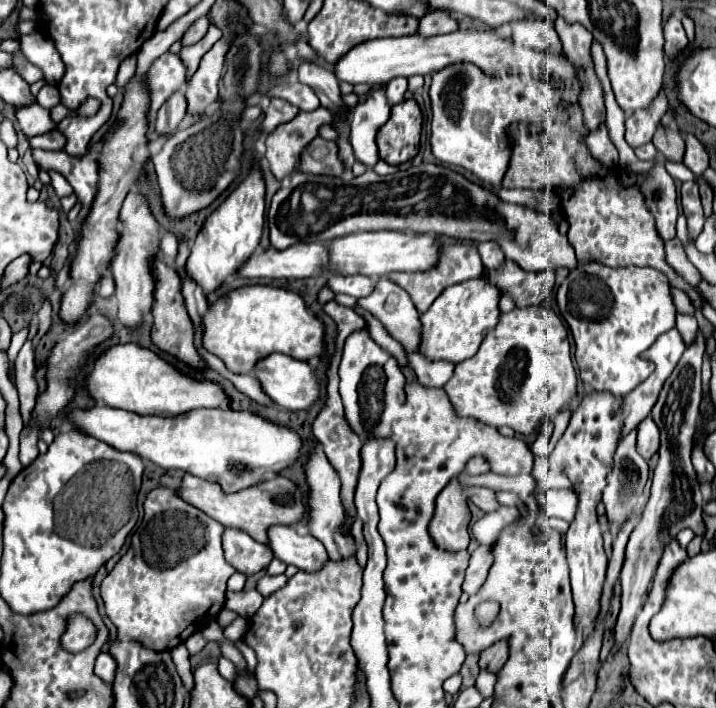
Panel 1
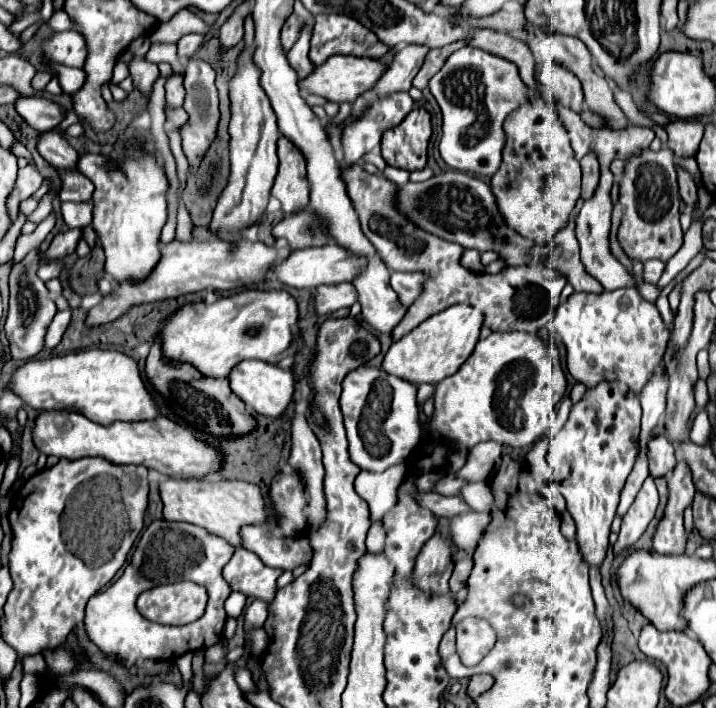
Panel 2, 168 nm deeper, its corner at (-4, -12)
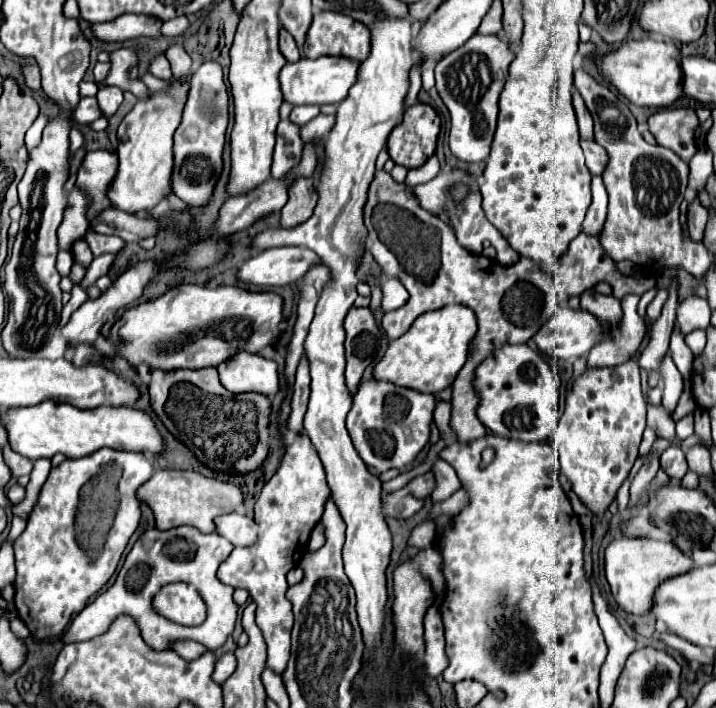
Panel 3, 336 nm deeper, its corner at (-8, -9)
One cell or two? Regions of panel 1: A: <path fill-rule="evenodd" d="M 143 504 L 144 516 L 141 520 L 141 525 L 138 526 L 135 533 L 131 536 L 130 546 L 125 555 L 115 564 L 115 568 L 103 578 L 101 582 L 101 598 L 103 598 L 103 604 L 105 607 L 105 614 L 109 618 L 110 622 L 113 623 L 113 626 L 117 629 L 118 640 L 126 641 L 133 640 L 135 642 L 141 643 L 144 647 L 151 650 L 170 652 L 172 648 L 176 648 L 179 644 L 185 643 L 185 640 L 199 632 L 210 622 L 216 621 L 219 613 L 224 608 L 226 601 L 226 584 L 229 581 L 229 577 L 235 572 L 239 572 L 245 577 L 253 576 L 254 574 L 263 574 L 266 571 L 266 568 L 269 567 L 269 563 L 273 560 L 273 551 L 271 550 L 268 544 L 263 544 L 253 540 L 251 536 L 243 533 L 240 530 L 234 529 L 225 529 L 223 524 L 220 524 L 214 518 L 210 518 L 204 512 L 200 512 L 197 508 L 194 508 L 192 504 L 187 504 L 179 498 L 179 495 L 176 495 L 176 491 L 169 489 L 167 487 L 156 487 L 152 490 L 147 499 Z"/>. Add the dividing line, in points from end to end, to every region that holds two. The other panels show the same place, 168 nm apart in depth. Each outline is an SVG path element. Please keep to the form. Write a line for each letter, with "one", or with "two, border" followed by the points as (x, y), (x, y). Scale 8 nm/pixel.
A: two, border (226, 529), (221, 537), (223, 556), (236, 571)

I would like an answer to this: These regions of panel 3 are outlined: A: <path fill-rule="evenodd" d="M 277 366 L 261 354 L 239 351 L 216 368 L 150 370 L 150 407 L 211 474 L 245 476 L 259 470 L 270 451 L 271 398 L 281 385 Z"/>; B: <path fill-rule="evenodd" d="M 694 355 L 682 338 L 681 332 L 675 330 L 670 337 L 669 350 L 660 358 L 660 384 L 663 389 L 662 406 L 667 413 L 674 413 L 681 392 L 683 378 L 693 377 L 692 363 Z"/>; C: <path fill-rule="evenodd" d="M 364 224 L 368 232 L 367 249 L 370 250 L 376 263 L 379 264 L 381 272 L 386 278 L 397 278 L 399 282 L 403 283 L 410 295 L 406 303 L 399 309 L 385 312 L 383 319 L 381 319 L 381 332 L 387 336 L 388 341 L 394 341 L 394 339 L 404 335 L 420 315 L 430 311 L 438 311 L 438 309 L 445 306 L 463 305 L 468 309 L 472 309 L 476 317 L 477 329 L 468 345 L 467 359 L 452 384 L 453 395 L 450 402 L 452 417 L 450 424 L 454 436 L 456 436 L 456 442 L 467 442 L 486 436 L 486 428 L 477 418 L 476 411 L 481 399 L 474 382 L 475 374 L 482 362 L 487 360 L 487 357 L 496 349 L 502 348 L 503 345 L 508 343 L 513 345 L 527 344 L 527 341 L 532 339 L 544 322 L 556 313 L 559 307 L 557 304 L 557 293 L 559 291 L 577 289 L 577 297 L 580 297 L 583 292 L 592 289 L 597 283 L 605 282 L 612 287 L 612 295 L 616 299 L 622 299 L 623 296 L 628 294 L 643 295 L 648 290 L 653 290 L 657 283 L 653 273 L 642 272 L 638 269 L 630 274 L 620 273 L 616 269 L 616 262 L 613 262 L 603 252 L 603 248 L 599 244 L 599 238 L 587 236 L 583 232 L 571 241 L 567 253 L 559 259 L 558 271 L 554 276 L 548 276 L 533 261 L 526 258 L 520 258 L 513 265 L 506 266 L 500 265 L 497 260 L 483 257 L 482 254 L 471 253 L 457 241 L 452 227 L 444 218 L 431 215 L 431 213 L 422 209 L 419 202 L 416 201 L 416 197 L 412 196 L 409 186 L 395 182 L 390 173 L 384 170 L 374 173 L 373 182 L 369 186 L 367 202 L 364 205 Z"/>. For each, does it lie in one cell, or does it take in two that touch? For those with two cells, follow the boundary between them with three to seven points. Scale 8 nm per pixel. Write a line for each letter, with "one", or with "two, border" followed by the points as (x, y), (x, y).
A: two, border (216, 368), (218, 381), (228, 391), (233, 393), (262, 392), (270, 399)
B: two, border (669, 349), (672, 361), (682, 378)
C: one

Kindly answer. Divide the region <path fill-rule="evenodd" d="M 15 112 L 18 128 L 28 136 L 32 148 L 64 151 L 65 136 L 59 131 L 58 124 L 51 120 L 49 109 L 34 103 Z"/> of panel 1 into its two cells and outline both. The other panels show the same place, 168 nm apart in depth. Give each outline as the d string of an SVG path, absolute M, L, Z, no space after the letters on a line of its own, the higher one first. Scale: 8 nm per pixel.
M37 103L18 108L15 112L18 128L25 133L28 138L42 136L58 129L58 124L51 120L49 109L42 108Z
M55 129L54 132L49 132L42 136L34 136L29 138L32 148L39 148L51 151L64 151L66 145L65 136Z

